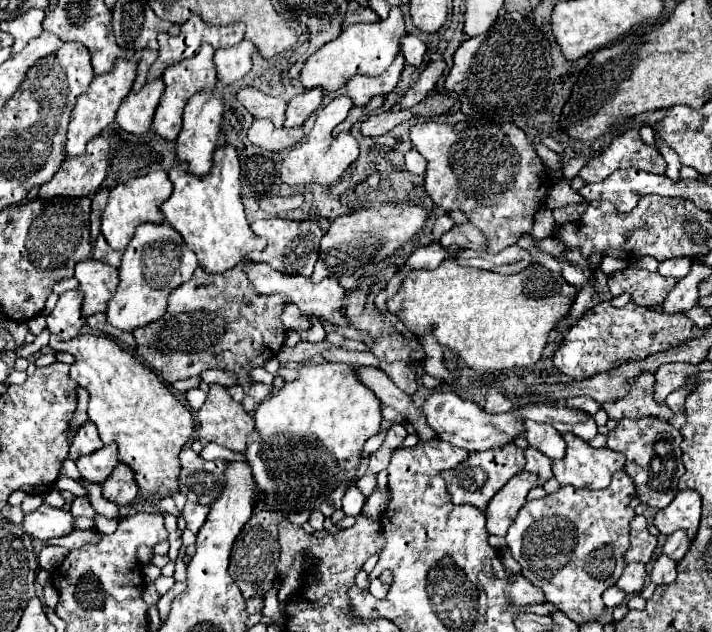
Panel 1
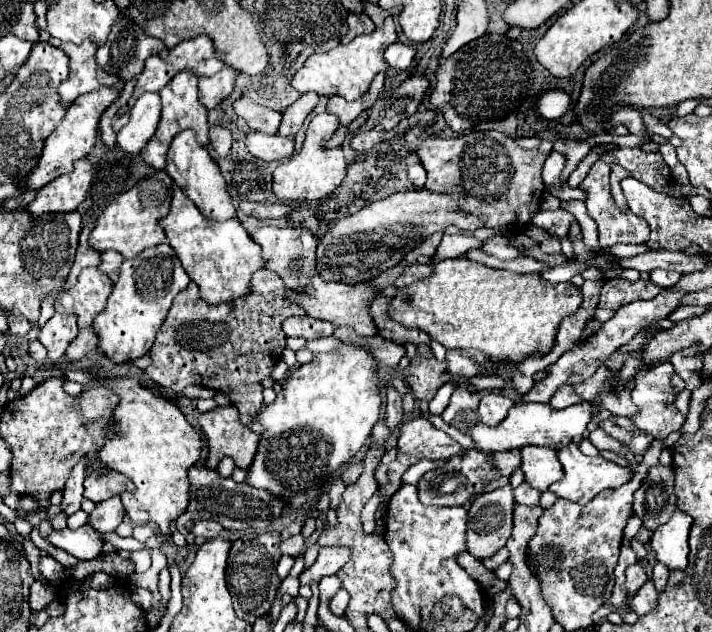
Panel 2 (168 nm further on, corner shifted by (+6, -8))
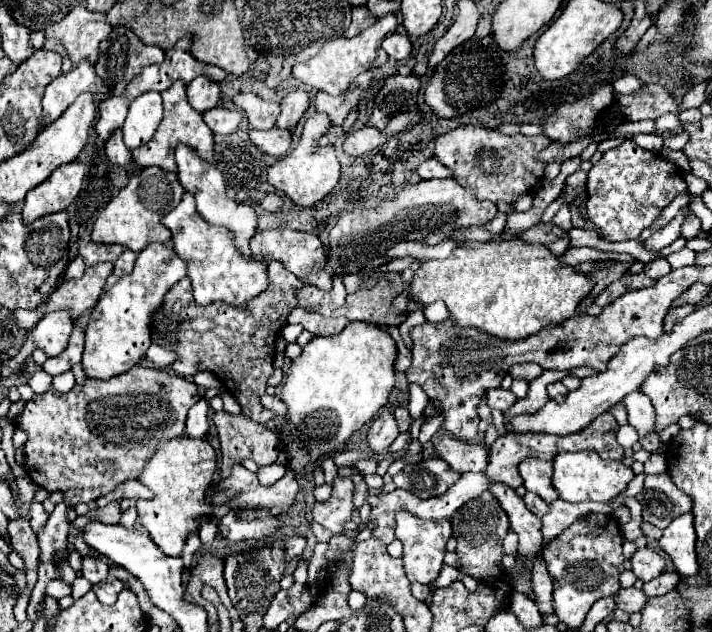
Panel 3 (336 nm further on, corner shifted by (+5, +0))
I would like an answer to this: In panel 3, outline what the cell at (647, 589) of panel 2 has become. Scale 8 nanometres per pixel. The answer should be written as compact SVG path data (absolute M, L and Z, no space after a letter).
M629 587L629 589L619 589L619 593L615 595L615 605L617 609L625 611L625 613L635 613L641 611L643 605L647 603L647 597L641 589Z

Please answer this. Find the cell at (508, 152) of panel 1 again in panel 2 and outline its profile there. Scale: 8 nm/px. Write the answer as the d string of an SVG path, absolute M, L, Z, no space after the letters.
M472 131L456 139L428 137L418 145L418 157L428 173L426 189L432 193L458 195L458 207L464 213L480 217L488 229L508 225L526 227L540 209L544 181L540 177L546 155L538 149L522 149L502 131Z

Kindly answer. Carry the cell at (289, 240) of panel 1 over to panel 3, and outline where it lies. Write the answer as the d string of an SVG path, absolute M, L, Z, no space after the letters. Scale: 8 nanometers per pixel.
M267 229L267 231L257 231L255 237L251 239L251 251L255 257L263 257L267 261L279 261L285 269L289 269L297 279L303 283L315 285L319 289L331 289L333 287L333 277L325 271L325 249L319 237L311 233L301 233L301 231L291 231L291 229Z

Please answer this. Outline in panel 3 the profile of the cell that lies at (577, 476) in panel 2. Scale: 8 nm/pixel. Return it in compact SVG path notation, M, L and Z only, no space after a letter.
M595 451L559 453L559 457L553 459L553 485L559 491L561 499L569 503L579 503L579 501L609 503L625 491L627 483L633 477L635 477L633 469L625 467L621 461L605 461Z

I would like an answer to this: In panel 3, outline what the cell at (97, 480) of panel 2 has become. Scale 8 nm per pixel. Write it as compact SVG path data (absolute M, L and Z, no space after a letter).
M125 481L125 483L117 485L115 491L107 493L107 497L101 497L101 501L97 501L97 505L105 507L107 503L121 501L125 497L131 497L131 499L153 499L153 493L139 481Z

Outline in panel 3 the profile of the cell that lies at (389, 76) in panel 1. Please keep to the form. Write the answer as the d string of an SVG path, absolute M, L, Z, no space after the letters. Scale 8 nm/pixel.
M349 89L349 91L341 93L341 95L337 95L337 97L319 91L315 95L313 107L319 113L327 113L329 119L331 119L331 125L341 125L343 119L347 117L347 113L357 105L359 95L361 95L359 89Z

